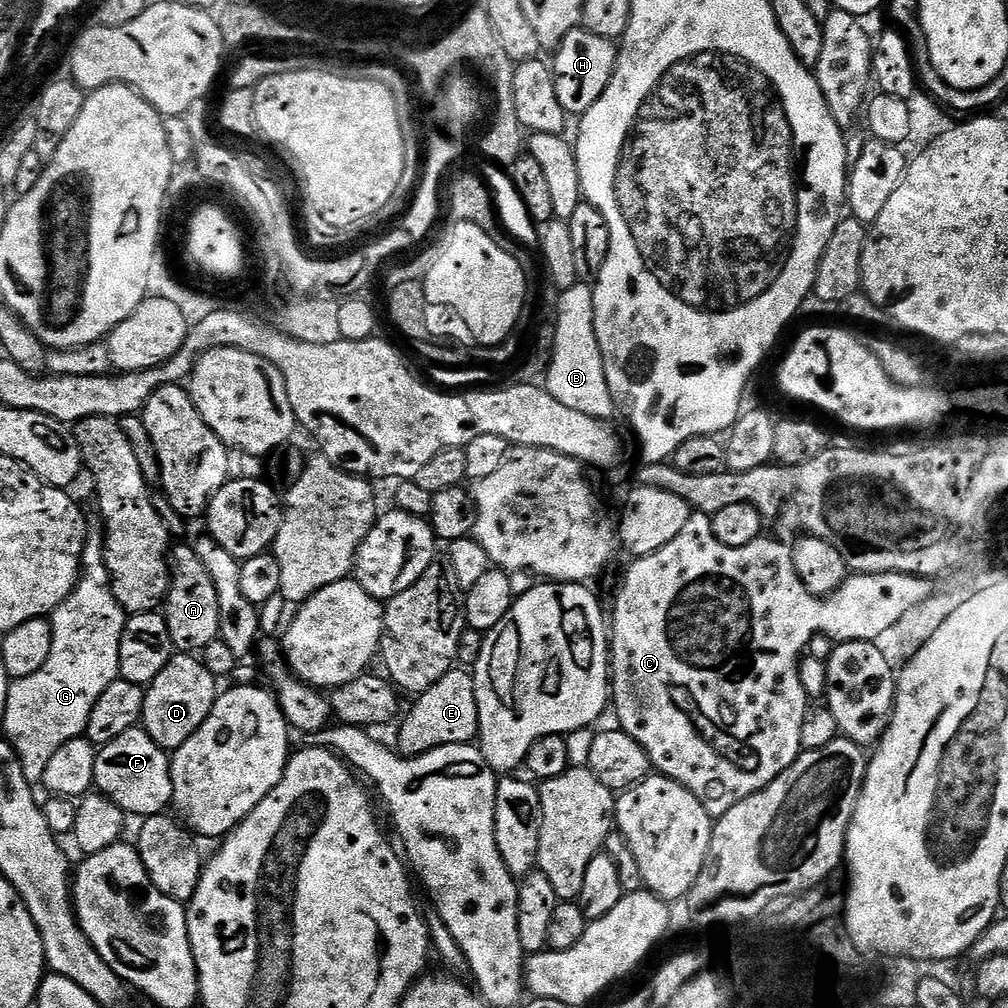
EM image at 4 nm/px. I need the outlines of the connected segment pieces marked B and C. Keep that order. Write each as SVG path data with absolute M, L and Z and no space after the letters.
M577 282L570 286L570 290L560 292L558 298L560 301L556 304L556 317L554 323L556 326L556 345L552 362L546 369L546 387L548 393L562 406L570 406L570 410L579 410L581 414L590 414L590 418L611 421L612 415L617 415L618 405L610 394L610 386L606 382L606 370L604 369L604 359L598 346L598 338L594 330L594 298L592 297L593 285Z
M698 511L686 522L686 527L678 534L678 538L666 542L662 550L649 556L642 556L631 561L628 573L616 592L616 605L610 608L610 704L616 708L616 720L619 731L630 734L642 750L650 758L653 769L661 776L669 776L678 782L713 818L718 818L730 810L742 798L770 786L782 770L786 770L800 757L802 751L802 718L806 718L806 710L810 703L806 690L802 690L800 681L800 662L805 655L808 643L815 635L826 635L833 642L848 640L876 641L879 634L899 622L906 610L912 610L931 597L936 588L927 577L913 576L907 572L882 572L876 574L852 574L844 580L839 589L831 595L816 595L803 584L802 578L796 573L793 553L783 548L776 538L761 538L746 546L726 546L714 538L712 518Z

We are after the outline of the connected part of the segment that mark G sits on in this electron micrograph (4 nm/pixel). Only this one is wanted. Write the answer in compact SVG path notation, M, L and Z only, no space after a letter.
M93 516L88 521L88 537L84 539L84 558L82 571L76 588L59 606L50 613L52 626L52 645L50 658L46 658L46 666L38 674L30 674L30 678L14 680L10 686L10 698L6 698L6 714L2 717L3 735L22 762L22 770L29 784L36 786L43 781L46 766L50 758L66 746L66 742L79 740L88 731L90 710L94 710L94 702L102 698L102 690L110 686L120 674L120 639L124 633L126 613L112 593L112 585L108 567L104 561L104 529L99 517Z

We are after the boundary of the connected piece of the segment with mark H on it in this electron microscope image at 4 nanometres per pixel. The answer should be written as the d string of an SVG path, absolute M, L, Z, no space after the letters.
M583 26L570 30L566 38L562 38L560 47L555 49L553 60L550 60L554 90L558 90L558 102L562 102L564 111L573 117L584 115L606 90L616 69L618 48L606 38L598 38L598 34L590 34Z

